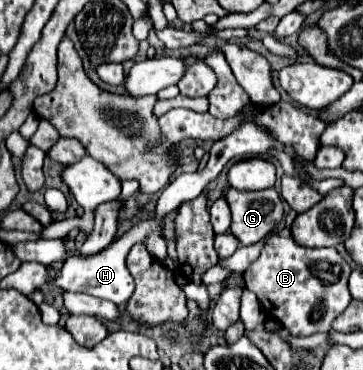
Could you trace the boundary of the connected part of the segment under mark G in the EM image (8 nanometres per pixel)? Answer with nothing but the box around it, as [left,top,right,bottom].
[226,189,284,245]

